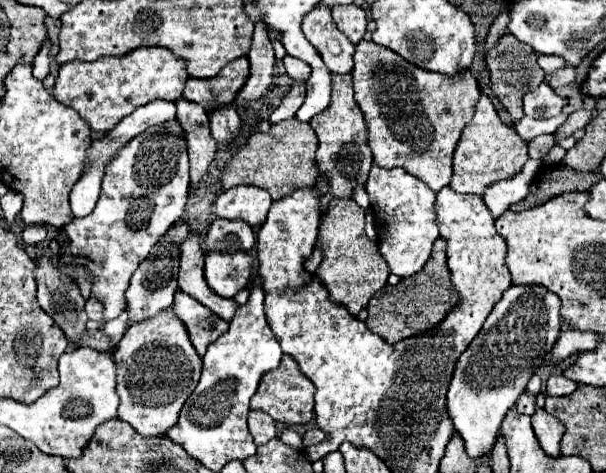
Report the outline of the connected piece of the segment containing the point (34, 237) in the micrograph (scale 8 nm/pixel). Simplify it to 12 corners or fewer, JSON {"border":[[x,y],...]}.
{"border":[[31,225],[23,231],[23,241],[35,245],[47,237],[45,225]]}

